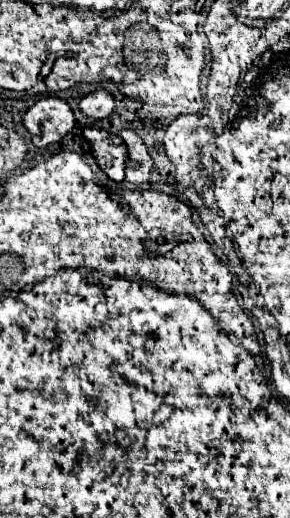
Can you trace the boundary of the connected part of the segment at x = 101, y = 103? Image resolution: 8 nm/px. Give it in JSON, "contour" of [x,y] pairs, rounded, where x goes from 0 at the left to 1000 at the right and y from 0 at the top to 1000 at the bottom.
{"contour":[[[331,172],[331,176],[303,180],[303,183],[290,183],[283,195],[276,195],[283,218],[317,226],[317,230],[372,226],[393,214],[393,207],[400,207],[400,191],[366,172]]]}

